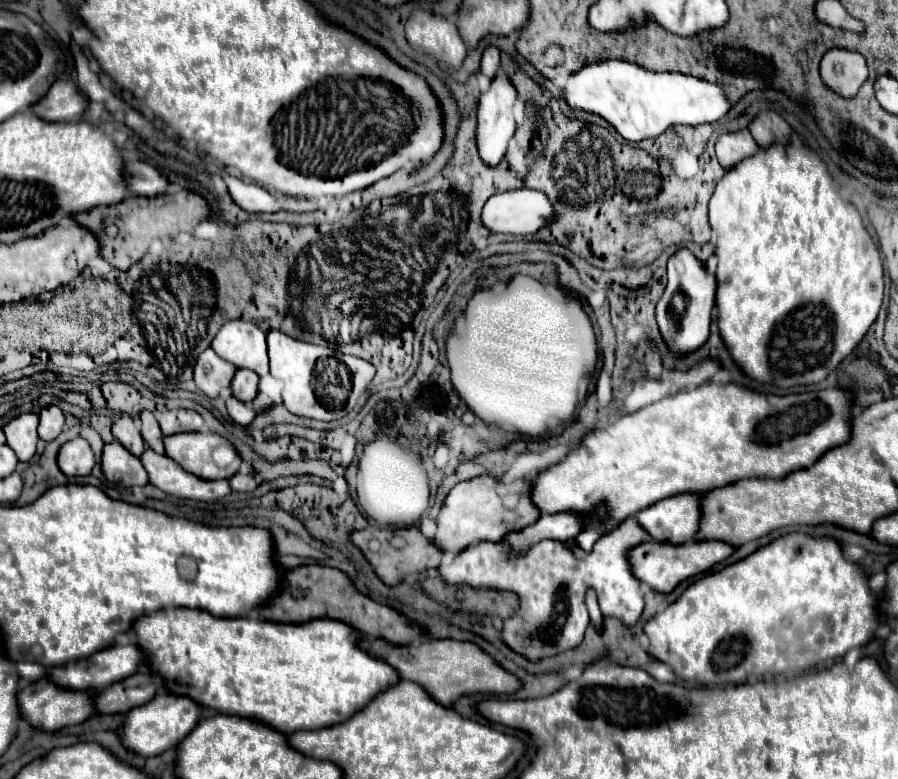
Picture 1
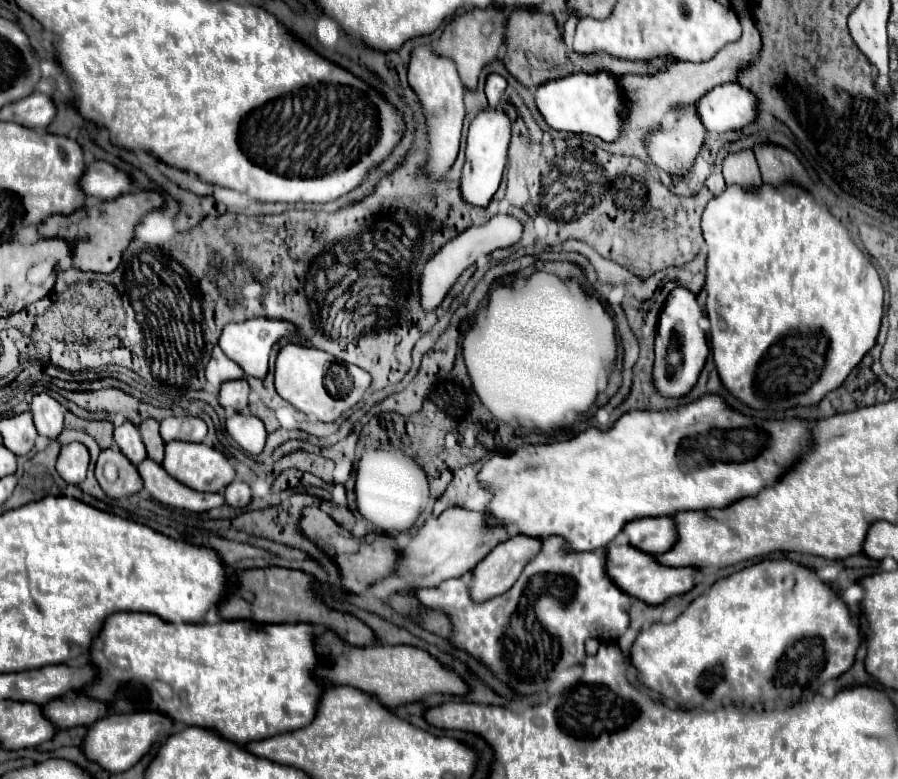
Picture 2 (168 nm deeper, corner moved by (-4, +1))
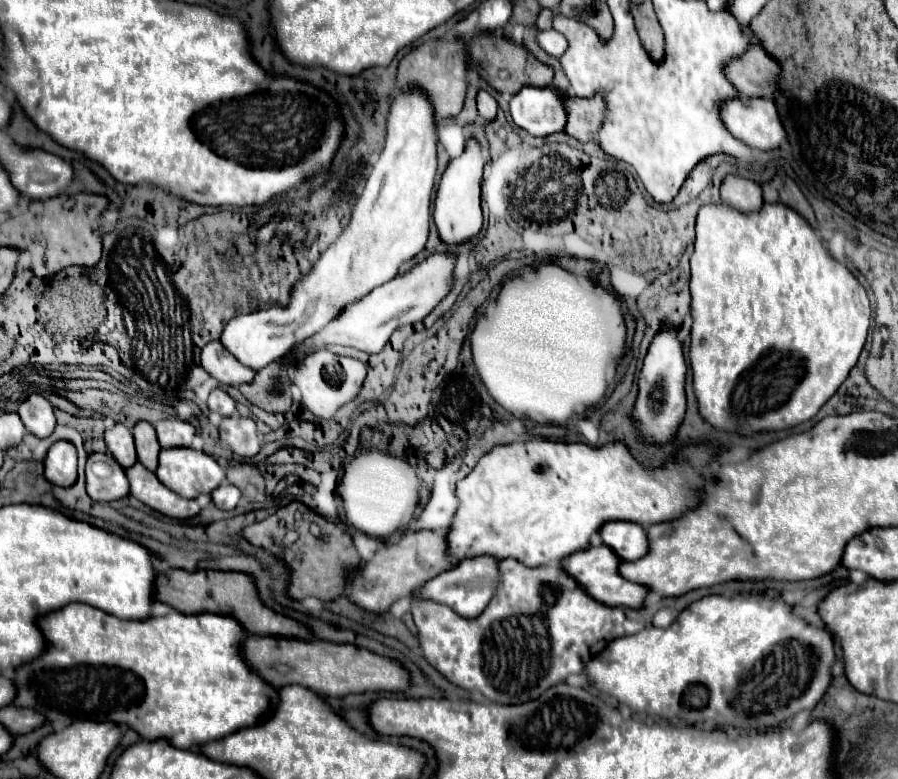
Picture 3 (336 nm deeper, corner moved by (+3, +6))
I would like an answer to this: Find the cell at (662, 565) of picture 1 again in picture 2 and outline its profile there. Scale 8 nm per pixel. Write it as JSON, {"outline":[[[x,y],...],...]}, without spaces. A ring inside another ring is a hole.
{"outline":[[[621,531],[606,546],[606,574],[624,594],[634,596],[634,598],[638,598],[650,606],[656,606],[656,604],[662,604],[664,600],[672,598],[672,596],[688,592],[694,586],[694,576],[698,574],[698,570],[658,566],[654,556],[642,554],[640,550],[634,550],[632,546],[628,546],[628,537]]]}

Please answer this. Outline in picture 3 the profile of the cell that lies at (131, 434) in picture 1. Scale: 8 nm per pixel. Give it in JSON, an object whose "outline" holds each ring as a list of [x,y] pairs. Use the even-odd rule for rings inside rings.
{"outline":[[[117,423],[113,429],[105,431],[105,443],[107,451],[127,469],[137,461],[135,453],[135,443],[133,443],[133,433],[125,425]]]}

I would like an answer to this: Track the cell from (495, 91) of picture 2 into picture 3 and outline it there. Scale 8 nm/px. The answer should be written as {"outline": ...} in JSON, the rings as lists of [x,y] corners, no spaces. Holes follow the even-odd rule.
{"outline":[[[481,89],[479,95],[477,95],[477,109],[487,121],[493,121],[495,115],[497,115],[497,101],[495,101],[495,97],[491,93],[487,93],[485,89]]]}

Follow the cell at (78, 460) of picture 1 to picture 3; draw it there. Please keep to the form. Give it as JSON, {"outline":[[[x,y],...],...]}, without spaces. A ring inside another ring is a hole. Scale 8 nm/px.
{"outline":[[[57,441],[51,445],[45,457],[45,477],[53,485],[69,487],[77,479],[77,449],[69,441]]]}

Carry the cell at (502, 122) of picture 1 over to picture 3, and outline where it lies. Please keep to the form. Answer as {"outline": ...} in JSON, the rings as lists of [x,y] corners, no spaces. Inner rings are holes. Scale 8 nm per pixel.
{"outline":[[[471,137],[465,143],[465,149],[459,157],[451,159],[437,191],[437,199],[433,205],[433,221],[437,225],[439,237],[449,245],[459,245],[469,241],[481,231],[483,217],[481,217],[481,181],[483,181],[483,167],[485,167],[485,153],[481,143]]]}

